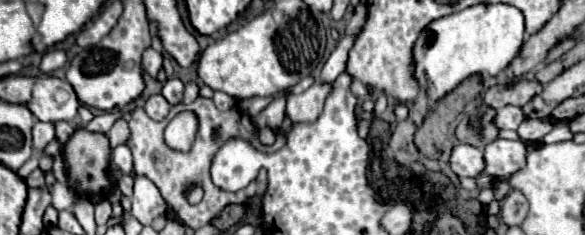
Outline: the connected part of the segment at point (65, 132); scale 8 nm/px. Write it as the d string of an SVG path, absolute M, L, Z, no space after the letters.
M56 122L54 128L56 128L56 138L60 140L62 146L64 146L64 144L68 142L68 138L74 134L74 128L72 128L68 122Z

